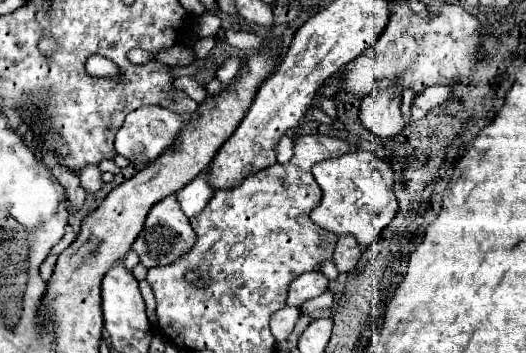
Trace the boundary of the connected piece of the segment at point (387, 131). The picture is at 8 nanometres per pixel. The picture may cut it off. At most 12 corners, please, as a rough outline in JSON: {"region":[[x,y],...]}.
{"region":[[372,92],[362,102],[360,120],[380,138],[404,128],[402,96]]}

